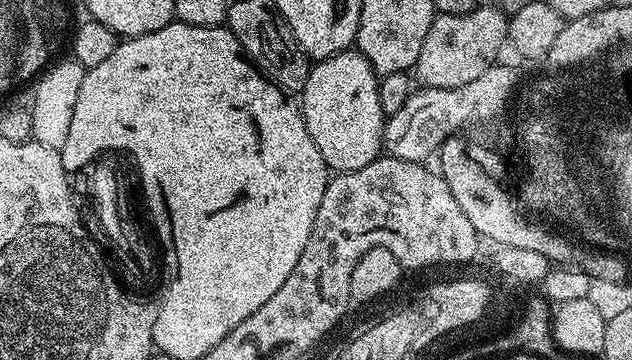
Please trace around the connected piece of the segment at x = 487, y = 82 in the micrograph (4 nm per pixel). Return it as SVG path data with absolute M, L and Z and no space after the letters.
M502 63L490 64L484 74L479 74L473 82L464 82L464 86L422 86L411 91L404 106L388 116L386 129L382 132L385 155L408 162L429 161L429 156L431 155L431 159L449 136L461 133L466 128L470 112L486 111L488 114L496 114L502 108L501 100L506 100L507 91L520 84L517 70Z

